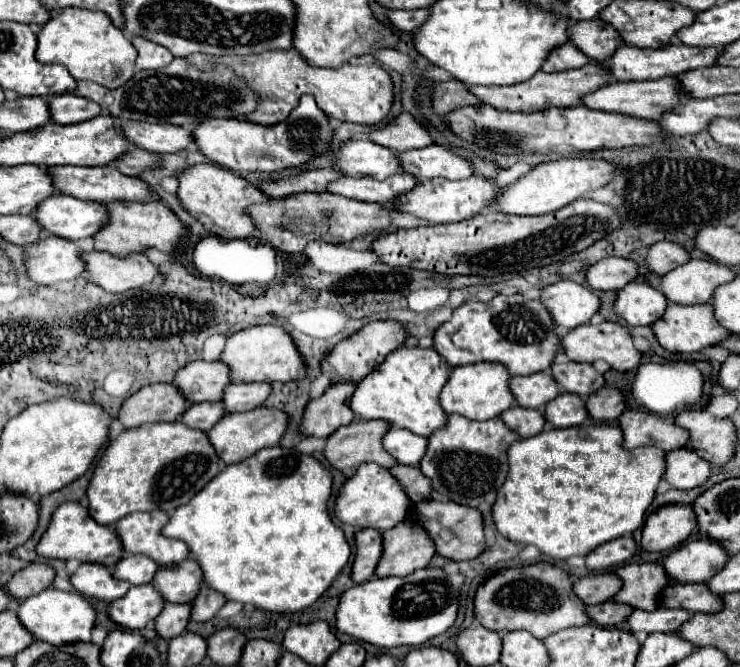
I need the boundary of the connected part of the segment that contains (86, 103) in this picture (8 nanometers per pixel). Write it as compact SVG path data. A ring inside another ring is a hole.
M76 94L52 96L48 100L48 106L50 106L50 118L62 126L92 120L102 112L102 108L98 108L98 104L94 104L82 96L76 96Z

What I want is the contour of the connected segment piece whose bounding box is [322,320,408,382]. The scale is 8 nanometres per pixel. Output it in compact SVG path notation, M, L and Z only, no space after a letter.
M378 320L366 324L360 332L352 334L350 338L336 344L336 348L322 360L322 372L332 378L332 382L360 382L366 378L382 360L394 352L398 346L402 346L408 338L406 328L396 320Z

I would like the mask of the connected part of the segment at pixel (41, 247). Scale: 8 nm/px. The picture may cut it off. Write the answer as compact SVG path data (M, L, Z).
M42 236L38 242L24 248L24 264L28 278L44 286L52 286L56 282L72 282L84 272L80 254L82 250L76 244L70 244L70 240L58 240L58 236Z

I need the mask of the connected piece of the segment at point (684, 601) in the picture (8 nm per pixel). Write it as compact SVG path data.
M672 582L662 592L662 604L668 608L684 608L690 612L720 612L722 610L722 596L714 594L708 584L680 584Z

